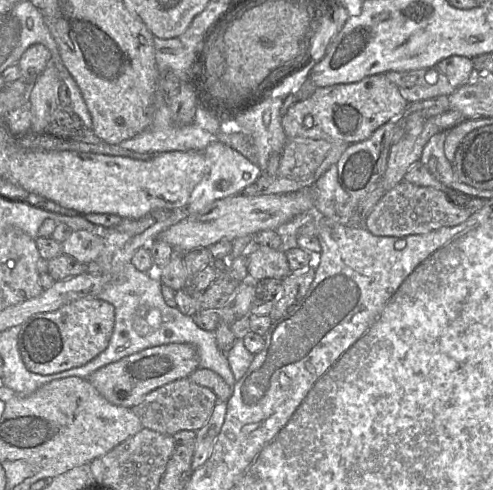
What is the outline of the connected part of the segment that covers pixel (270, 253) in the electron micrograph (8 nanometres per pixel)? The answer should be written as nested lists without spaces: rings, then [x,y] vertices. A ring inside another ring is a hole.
[[[252,247],[247,252],[249,280],[265,278],[283,280],[291,274],[286,254],[280,250]]]

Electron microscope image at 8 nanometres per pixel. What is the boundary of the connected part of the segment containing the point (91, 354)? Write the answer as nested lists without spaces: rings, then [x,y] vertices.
[[[97,297],[71,301],[53,312],[39,313],[19,326],[18,348],[26,368],[51,375],[80,367],[103,352],[109,344],[115,323],[115,308]]]

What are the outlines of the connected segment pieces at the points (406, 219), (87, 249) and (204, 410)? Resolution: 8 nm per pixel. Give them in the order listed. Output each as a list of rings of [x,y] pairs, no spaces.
[[[403,180],[384,193],[367,216],[364,227],[375,236],[405,237],[425,234],[441,227],[456,226],[469,216],[467,209],[455,207],[442,191],[416,186]]]
[[[87,230],[72,231],[61,243],[63,254],[74,257],[81,263],[93,262],[104,248],[102,234],[94,234]]]
[[[182,378],[149,392],[131,409],[139,417],[144,428],[173,436],[181,430],[197,431],[209,420],[218,398],[208,387]]]

